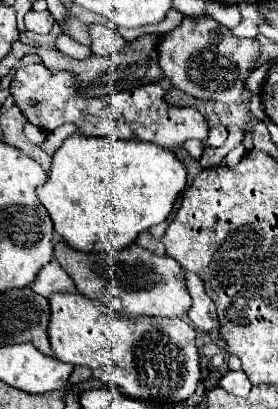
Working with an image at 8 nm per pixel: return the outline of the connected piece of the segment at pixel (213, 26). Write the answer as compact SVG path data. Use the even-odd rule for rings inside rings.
M186 18L178 28L164 34L158 46L160 68L174 88L198 100L222 104L244 104L244 80L252 74L262 50L258 40L234 36L230 28L222 26L214 18Z

